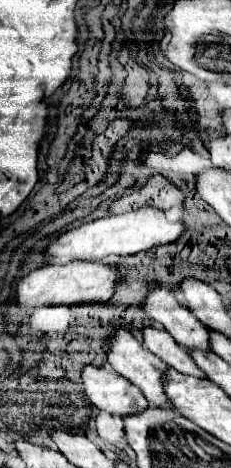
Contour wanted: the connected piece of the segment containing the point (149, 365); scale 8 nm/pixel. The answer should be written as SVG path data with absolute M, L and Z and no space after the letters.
M117 329L115 335L107 341L109 347L109 355L107 355L107 363L127 381L131 381L133 385L137 385L141 389L141 393L147 397L151 407L171 407L171 401L167 399L165 391L163 391L163 383L165 383L165 373L167 373L167 363L163 363L159 357L155 357L135 335L131 335L127 329Z

